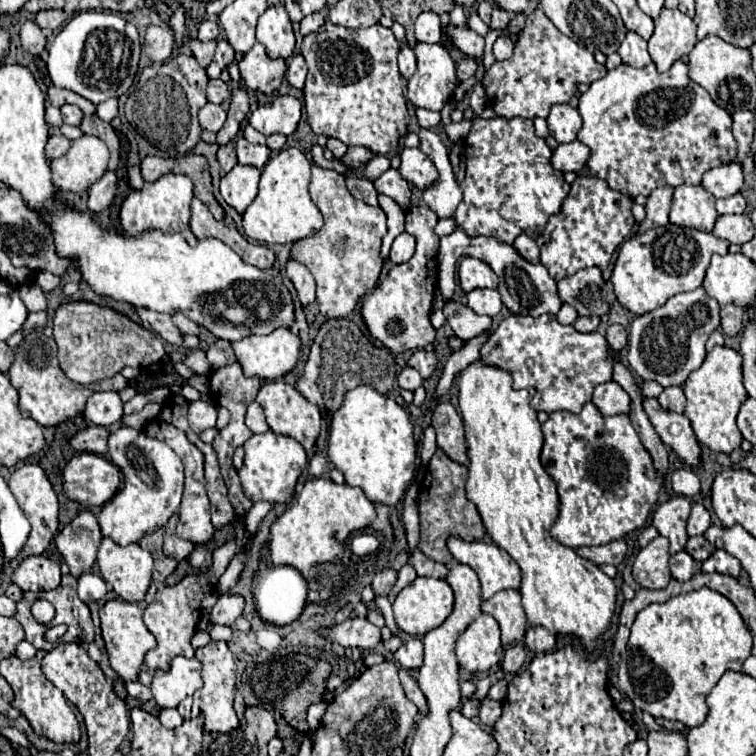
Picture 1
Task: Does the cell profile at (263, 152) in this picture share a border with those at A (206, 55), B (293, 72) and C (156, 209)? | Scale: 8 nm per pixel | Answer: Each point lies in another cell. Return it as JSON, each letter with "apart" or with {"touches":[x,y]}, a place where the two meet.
{"A":"apart","B":"apart","C":"apart"}

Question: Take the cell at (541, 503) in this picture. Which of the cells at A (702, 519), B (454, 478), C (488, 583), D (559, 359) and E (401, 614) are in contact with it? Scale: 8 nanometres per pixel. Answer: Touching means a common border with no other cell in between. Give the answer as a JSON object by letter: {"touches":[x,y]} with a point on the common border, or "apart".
{"A":"apart","B":{"touches":[473,502]},"C":{"touches":[513,560]},"D":{"touches":[512,381]},"E":"apart"}

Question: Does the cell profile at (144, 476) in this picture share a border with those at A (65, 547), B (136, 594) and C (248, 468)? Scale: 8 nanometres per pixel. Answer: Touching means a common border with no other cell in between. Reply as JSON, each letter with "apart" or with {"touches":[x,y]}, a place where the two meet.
{"A":{"touches":[99,525]},"B":{"touches":[117,543]},"C":"apart"}

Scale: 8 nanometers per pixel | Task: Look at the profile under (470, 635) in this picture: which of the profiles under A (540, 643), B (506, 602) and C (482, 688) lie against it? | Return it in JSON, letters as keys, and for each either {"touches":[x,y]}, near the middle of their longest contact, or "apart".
{"A":"apart","B":{"touches":[499,626]},"C":{"touches":[489,672]}}

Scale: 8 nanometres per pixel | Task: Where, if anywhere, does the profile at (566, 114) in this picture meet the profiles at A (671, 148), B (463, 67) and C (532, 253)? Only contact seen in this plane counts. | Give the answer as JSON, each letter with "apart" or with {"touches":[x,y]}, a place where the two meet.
{"A":{"touches":[582,122]},"B":"apart","C":"apart"}

